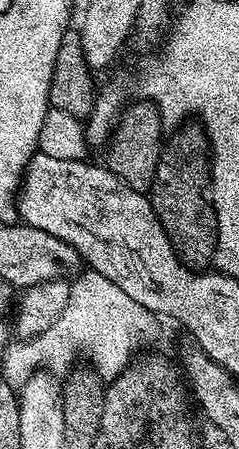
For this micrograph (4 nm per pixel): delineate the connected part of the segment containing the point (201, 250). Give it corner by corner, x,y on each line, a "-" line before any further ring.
183,123
176,131
165,138
162,154
156,163
156,175
152,179
148,196
156,211
156,219
160,219
160,227
168,235
168,239
183,265
195,271
206,271
214,265
214,256
218,246
218,216
214,210
214,199
210,196
210,141
198,123

